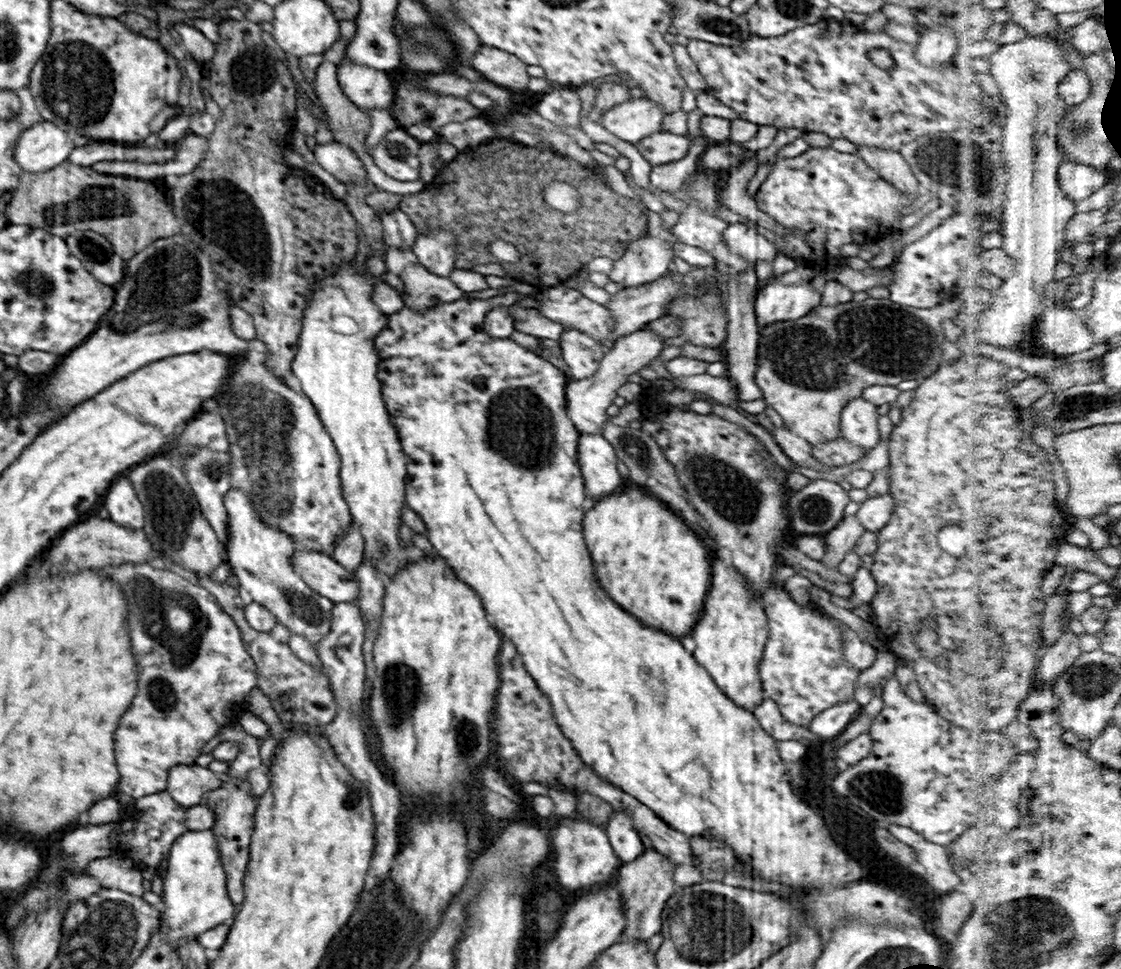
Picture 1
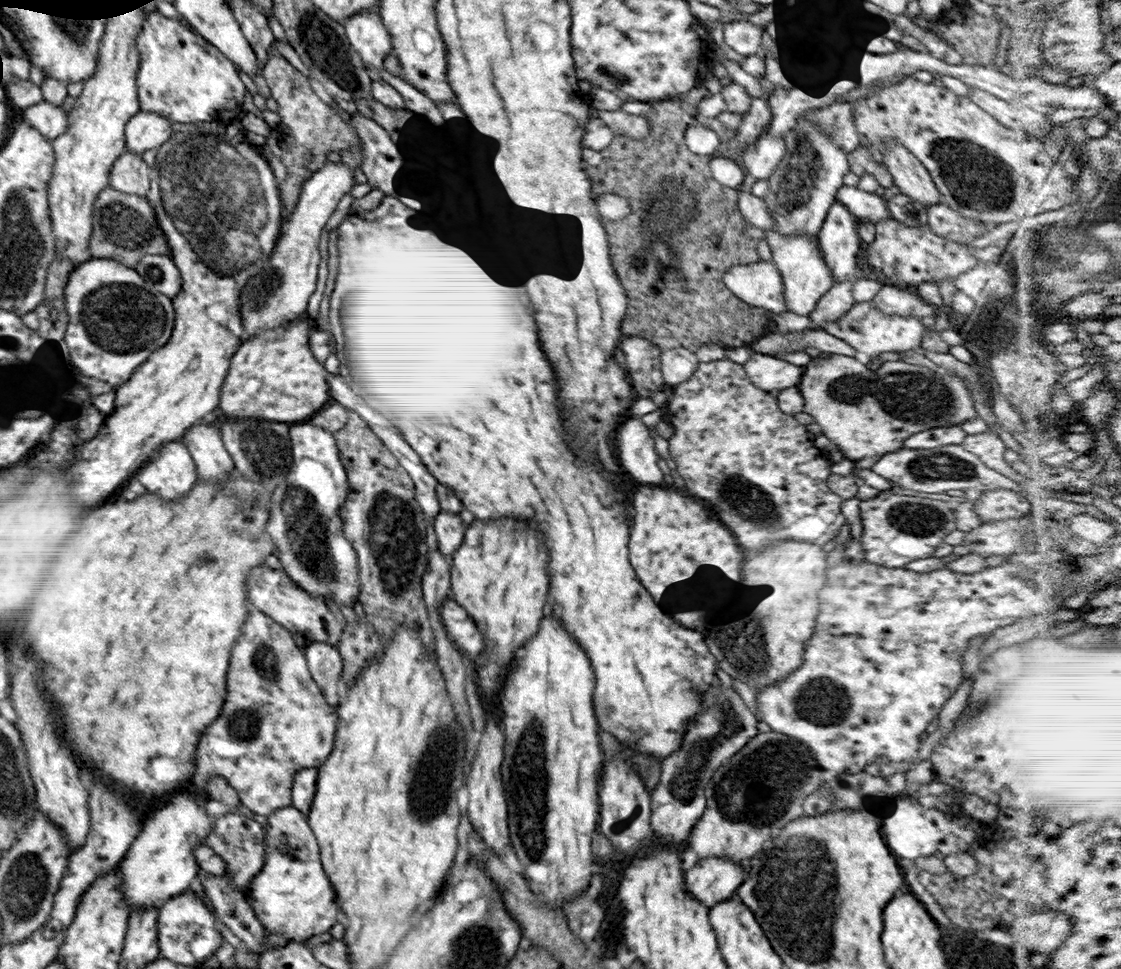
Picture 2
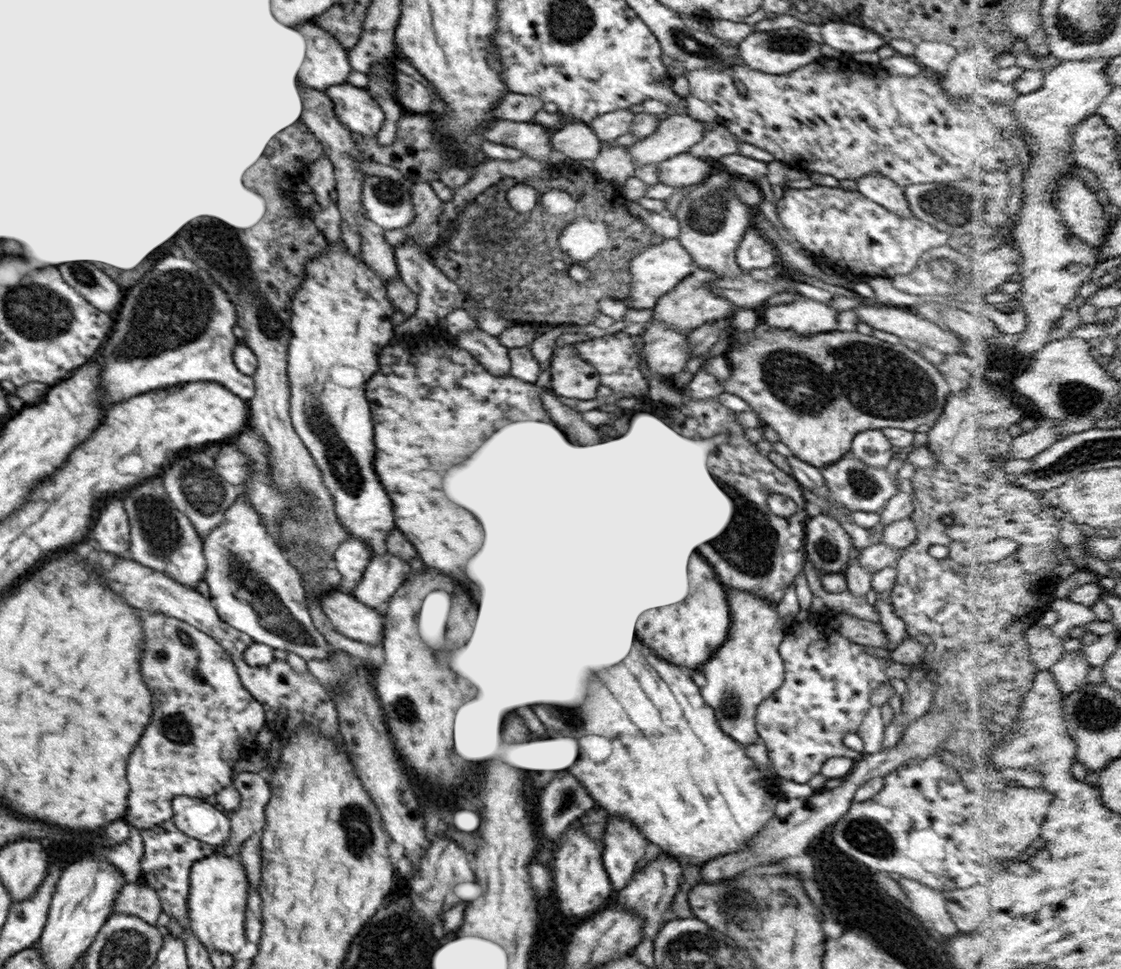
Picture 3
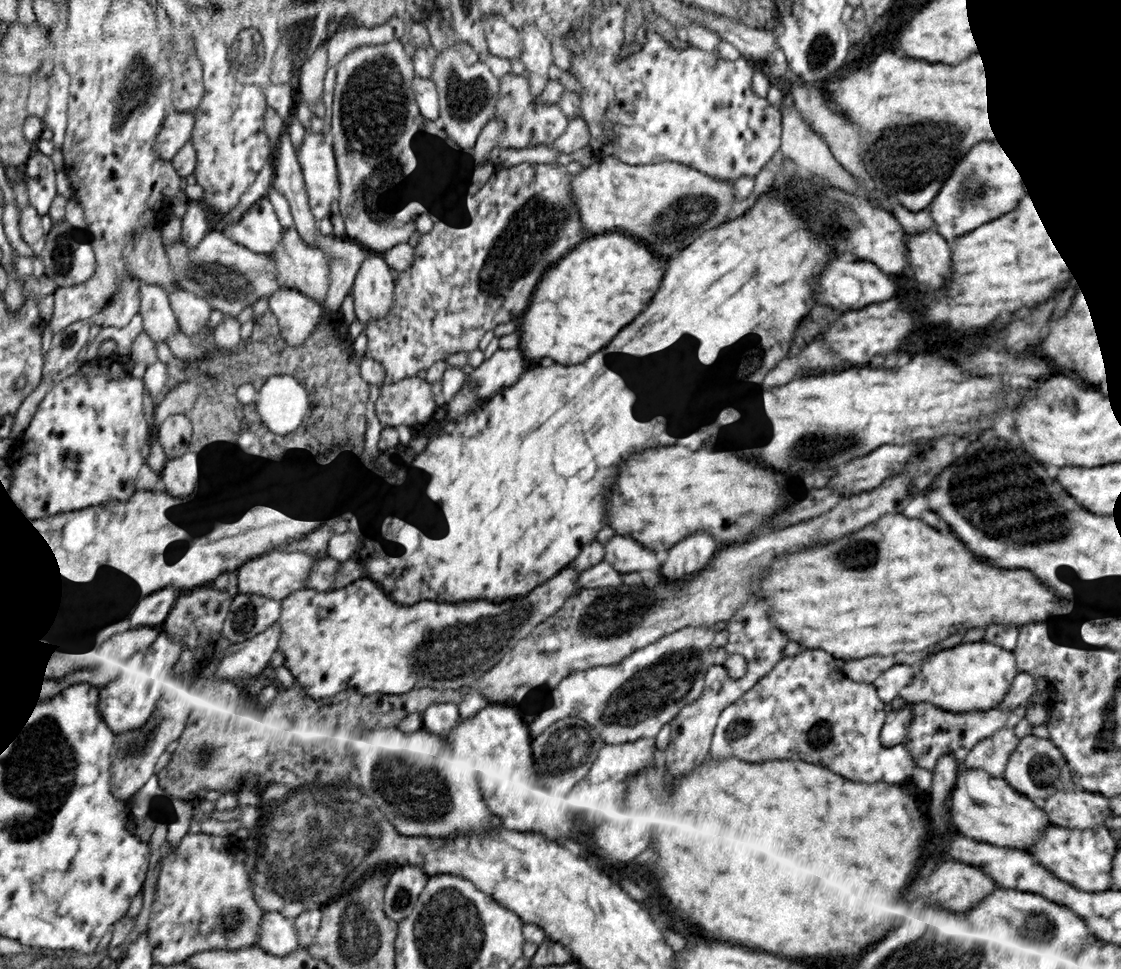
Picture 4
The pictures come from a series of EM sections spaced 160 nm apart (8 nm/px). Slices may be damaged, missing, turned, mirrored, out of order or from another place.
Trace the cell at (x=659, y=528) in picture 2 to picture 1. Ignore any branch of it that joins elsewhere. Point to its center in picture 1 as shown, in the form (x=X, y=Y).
(x=646, y=558)

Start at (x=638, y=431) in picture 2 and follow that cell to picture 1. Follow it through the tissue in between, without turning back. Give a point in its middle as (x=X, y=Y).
(x=597, y=461)

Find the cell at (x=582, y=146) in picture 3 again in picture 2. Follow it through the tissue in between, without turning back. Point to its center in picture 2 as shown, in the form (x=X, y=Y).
(x=623, y=124)

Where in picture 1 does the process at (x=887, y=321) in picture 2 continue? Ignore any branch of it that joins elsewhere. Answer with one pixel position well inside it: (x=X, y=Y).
(x=774, y=303)

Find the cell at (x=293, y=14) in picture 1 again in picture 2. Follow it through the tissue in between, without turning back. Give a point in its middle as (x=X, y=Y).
(x=367, y=34)

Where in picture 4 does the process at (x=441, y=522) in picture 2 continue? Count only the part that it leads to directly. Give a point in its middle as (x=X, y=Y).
(x=624, y=553)

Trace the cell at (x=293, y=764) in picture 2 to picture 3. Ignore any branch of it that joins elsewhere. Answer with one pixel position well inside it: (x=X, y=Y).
(x=205, y=719)

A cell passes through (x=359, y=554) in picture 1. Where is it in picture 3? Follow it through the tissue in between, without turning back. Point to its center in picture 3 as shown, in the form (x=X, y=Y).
(x=352, y=558)

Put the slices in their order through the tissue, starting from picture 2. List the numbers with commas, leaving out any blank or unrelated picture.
2, 4, 3, 1

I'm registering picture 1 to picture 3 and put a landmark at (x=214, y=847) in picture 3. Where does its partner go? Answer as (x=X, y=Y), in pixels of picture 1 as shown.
(x=204, y=809)

